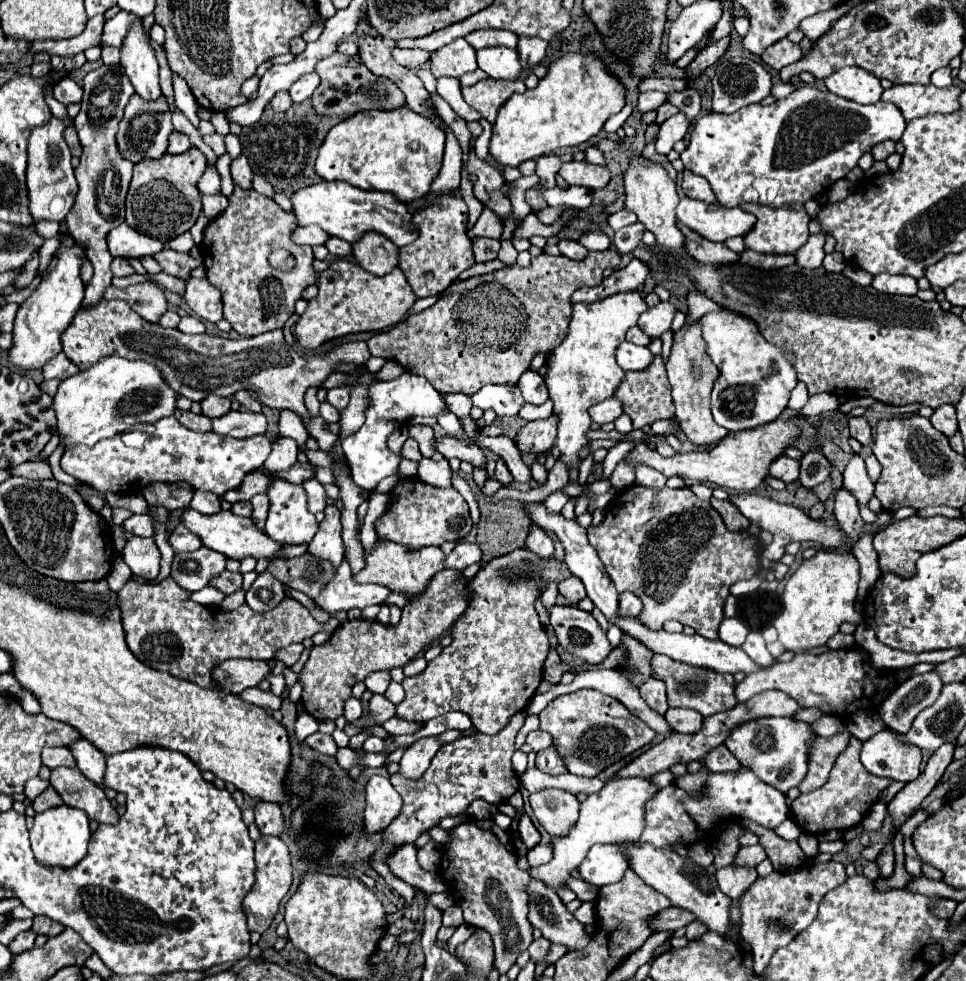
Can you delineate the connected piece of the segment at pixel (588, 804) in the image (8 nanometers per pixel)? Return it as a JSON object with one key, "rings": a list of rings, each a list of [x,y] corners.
{"rings":[[[616,777],[606,783],[606,787],[600,793],[588,795],[588,799],[580,805],[580,817],[576,825],[570,829],[566,837],[556,837],[552,841],[554,857],[550,863],[540,865],[536,869],[530,869],[528,873],[534,879],[544,881],[550,889],[564,887],[564,881],[570,877],[572,869],[578,869],[580,861],[584,861],[588,849],[596,843],[616,843],[616,841],[636,841],[646,825],[646,803],[654,799],[654,795],[660,791],[656,783],[652,783],[650,777]]]}

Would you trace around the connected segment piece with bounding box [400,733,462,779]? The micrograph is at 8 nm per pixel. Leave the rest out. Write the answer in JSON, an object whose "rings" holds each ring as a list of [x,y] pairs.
{"rings":[[[442,733],[436,737],[426,737],[416,741],[414,745],[410,745],[402,759],[400,759],[400,773],[408,779],[418,779],[430,765],[430,761],[434,759],[436,751],[440,749],[440,745],[452,743],[460,737],[462,733]]]}

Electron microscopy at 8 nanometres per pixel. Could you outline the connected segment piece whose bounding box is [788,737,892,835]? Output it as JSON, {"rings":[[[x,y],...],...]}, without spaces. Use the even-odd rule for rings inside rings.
{"rings":[[[852,737],[848,749],[836,759],[828,781],[810,793],[800,793],[788,807],[790,817],[794,823],[804,831],[812,835],[820,835],[826,831],[846,831],[862,821],[864,815],[868,815],[870,807],[878,801],[880,791],[884,791],[892,781],[884,781],[882,777],[872,777],[862,765],[860,765],[860,749],[862,743]]]}

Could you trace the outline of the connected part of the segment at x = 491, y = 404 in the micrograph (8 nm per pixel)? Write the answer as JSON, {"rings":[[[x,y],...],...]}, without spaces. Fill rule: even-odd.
{"rings":[[[484,385],[474,397],[474,405],[480,409],[494,409],[496,415],[518,415],[526,403],[518,385]]]}

